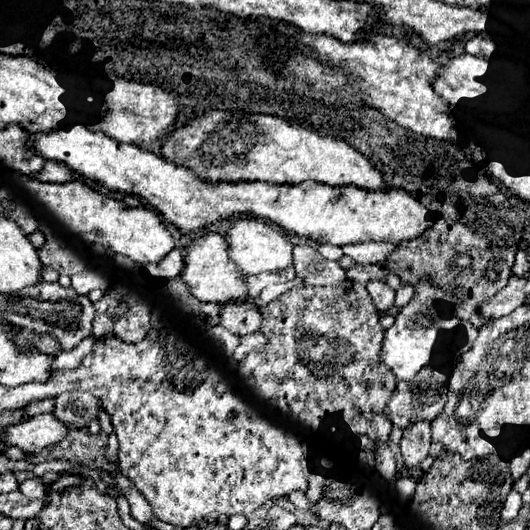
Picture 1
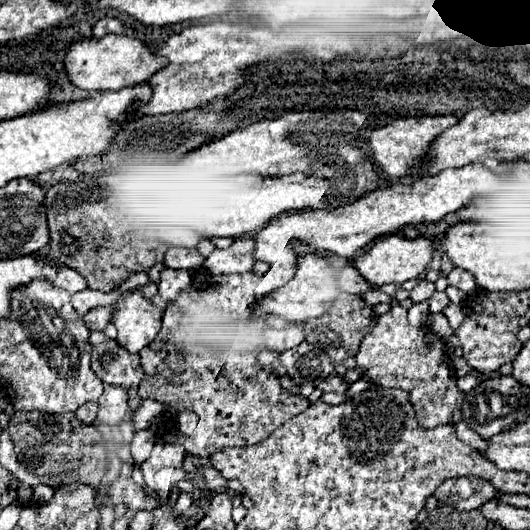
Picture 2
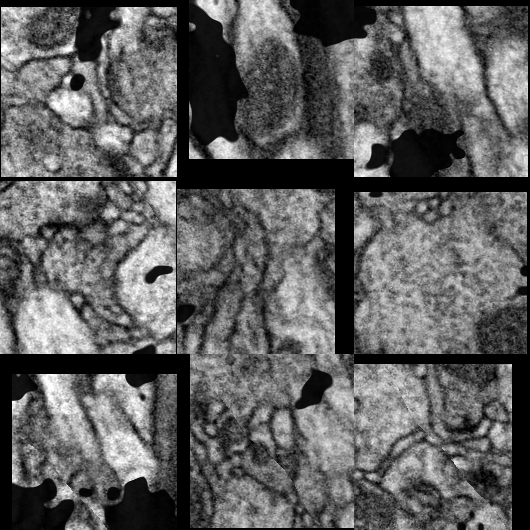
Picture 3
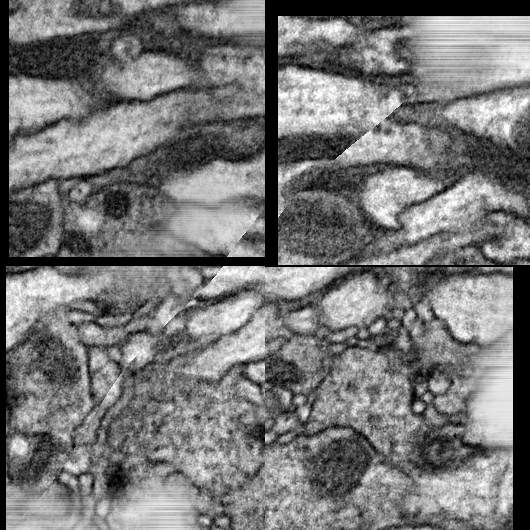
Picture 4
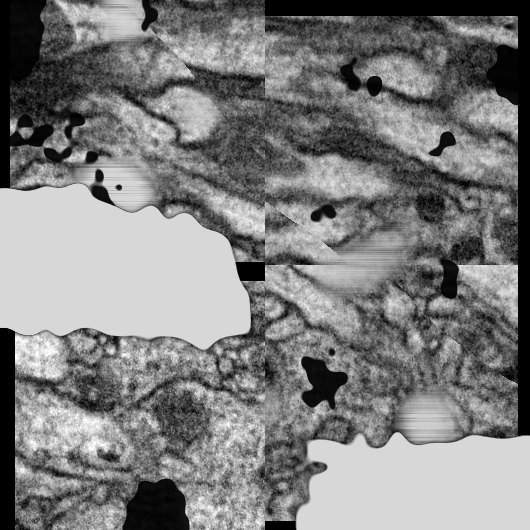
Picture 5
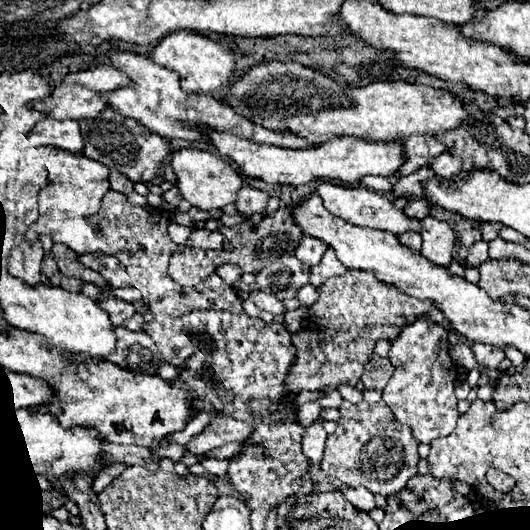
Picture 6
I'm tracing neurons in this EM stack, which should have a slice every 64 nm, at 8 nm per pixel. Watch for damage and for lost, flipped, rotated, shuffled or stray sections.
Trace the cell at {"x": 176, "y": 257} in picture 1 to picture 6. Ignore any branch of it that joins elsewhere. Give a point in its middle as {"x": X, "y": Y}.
{"x": 251, "y": 201}

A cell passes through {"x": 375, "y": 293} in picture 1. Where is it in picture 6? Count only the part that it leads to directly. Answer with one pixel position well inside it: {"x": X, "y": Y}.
{"x": 439, "y": 240}

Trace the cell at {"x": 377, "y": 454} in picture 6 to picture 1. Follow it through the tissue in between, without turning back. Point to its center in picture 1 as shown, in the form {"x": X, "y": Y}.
{"x": 345, "y": 495}

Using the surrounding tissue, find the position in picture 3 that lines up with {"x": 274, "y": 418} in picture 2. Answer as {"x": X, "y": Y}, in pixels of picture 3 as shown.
{"x": 518, "y": 238}

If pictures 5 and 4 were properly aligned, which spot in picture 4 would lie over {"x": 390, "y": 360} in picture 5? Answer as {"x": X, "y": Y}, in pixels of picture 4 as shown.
{"x": 133, "y": 409}

